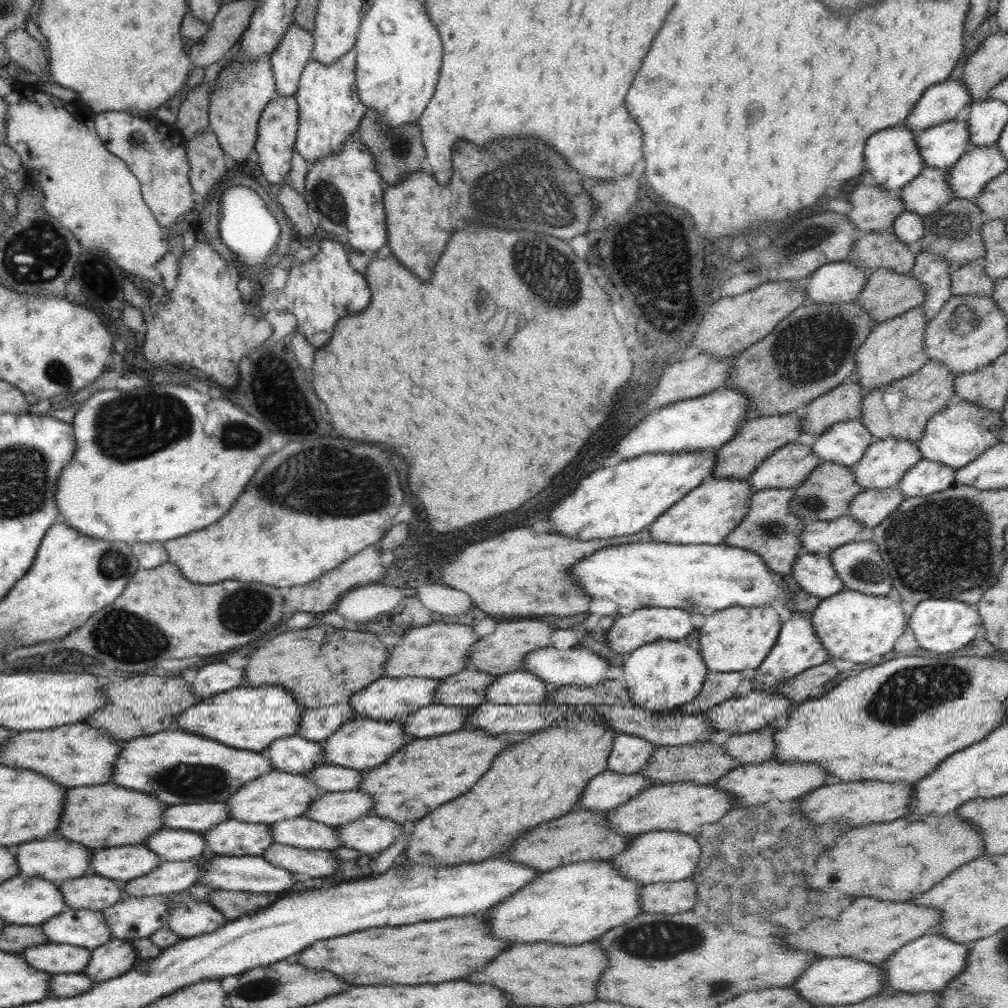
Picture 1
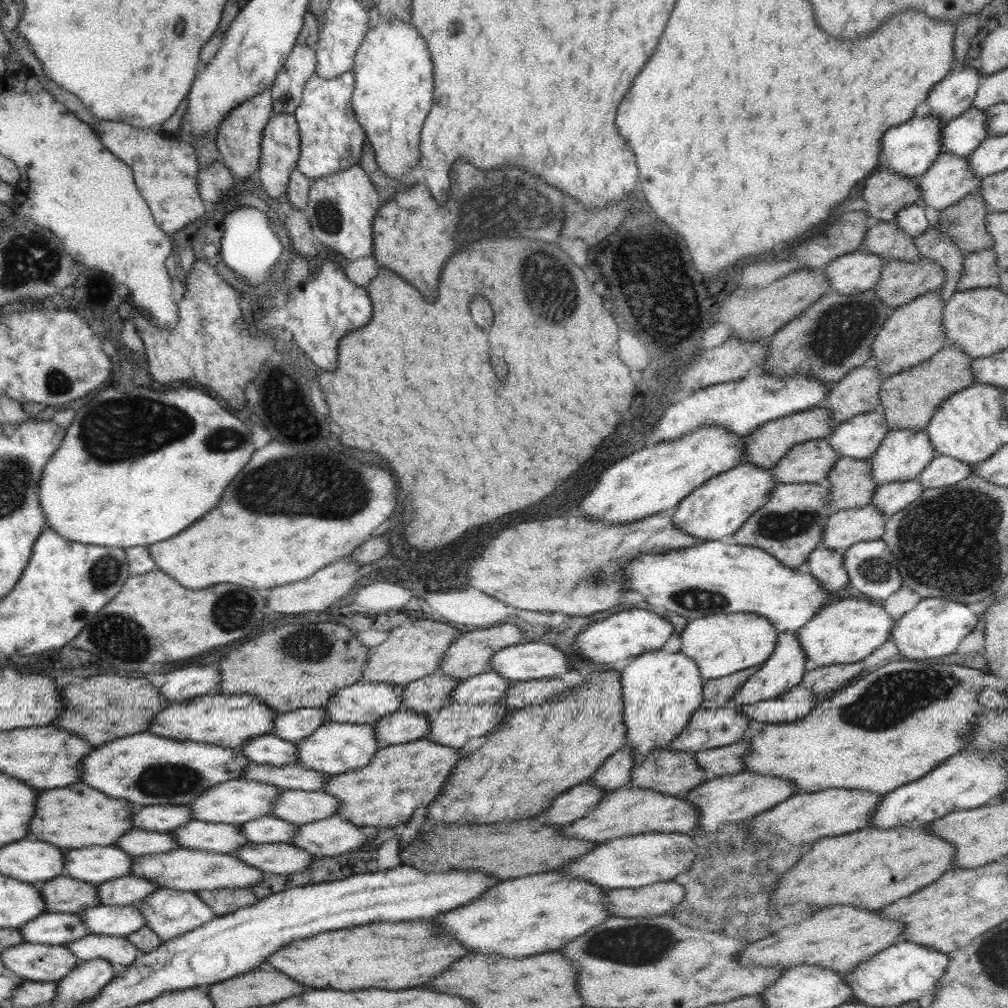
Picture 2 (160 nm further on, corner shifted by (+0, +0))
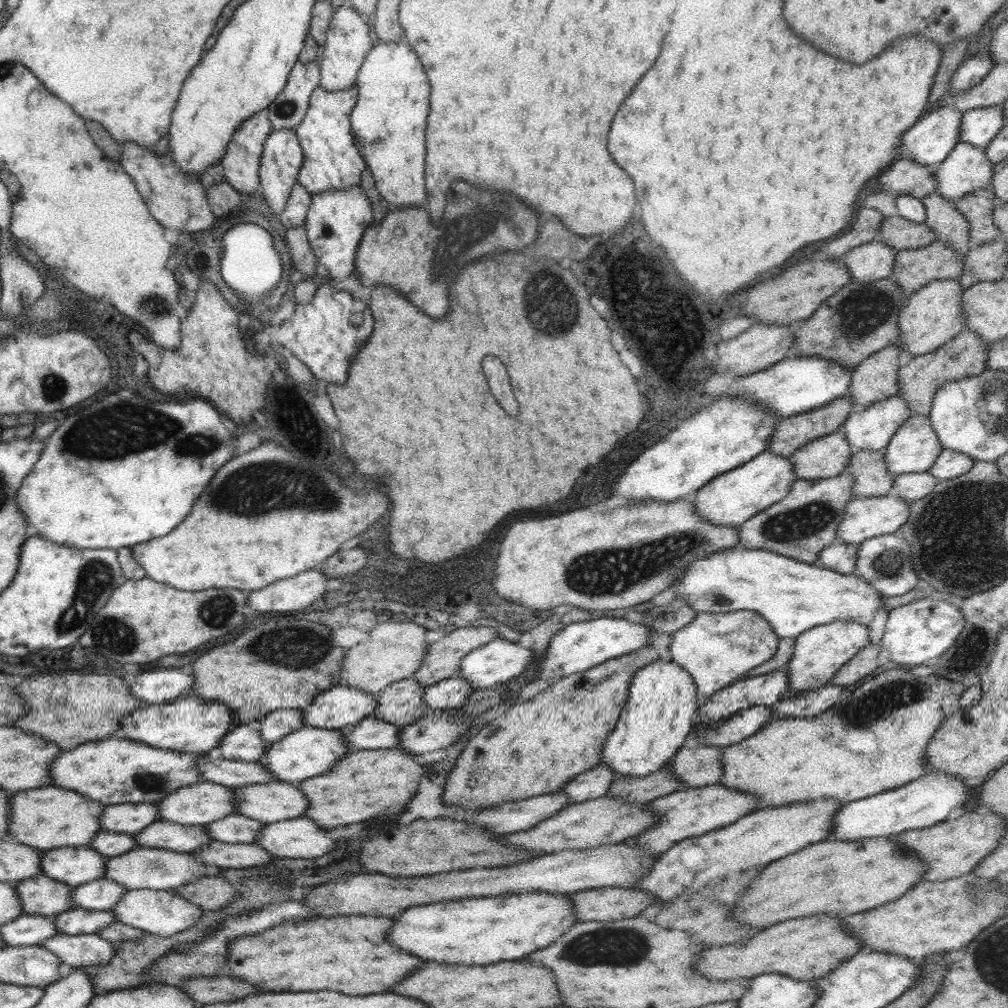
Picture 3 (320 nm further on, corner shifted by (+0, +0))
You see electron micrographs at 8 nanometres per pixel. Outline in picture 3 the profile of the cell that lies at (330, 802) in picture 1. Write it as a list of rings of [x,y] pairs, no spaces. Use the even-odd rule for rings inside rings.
[[[280,781],[233,787],[233,794],[238,813],[264,823],[302,817],[309,805],[297,786]]]

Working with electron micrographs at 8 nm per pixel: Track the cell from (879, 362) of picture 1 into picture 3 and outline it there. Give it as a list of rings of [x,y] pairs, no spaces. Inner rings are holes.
[[[957,279],[931,280],[913,291],[898,317],[900,334],[897,344],[901,346],[902,352],[906,351],[914,356],[928,354],[954,338],[966,326],[965,314],[961,308],[963,291]]]

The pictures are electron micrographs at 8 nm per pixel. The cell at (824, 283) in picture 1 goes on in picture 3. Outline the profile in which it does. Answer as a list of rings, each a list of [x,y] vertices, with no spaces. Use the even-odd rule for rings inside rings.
[[[882,240],[851,248],[842,260],[854,281],[867,283],[892,276],[896,252]]]

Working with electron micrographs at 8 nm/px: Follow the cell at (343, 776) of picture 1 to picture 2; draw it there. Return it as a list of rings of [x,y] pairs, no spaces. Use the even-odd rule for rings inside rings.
[[[297,762],[279,767],[250,763],[250,766],[247,766],[247,769],[243,772],[243,778],[246,780],[255,780],[284,789],[302,791],[322,791],[330,777],[331,775],[325,772],[304,768]]]

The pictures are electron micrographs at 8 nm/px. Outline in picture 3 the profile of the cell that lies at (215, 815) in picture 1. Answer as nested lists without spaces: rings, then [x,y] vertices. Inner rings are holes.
[[[124,803],[105,805],[99,820],[106,832],[135,834],[161,818],[156,804]]]

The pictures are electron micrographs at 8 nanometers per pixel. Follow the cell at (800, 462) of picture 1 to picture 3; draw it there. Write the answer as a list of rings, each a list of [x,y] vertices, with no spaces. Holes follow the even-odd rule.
[[[842,430],[811,440],[790,457],[796,478],[823,479],[838,476],[849,466],[854,449]]]

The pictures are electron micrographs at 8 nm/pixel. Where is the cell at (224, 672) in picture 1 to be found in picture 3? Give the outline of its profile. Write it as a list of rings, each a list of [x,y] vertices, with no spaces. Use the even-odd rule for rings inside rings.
[[[170,668],[170,670],[164,670],[164,672],[142,672],[140,676],[138,674],[132,674],[129,690],[133,692],[136,698],[139,698],[144,703],[149,705],[162,704],[172,702],[172,700],[178,698],[178,696],[186,696],[189,688],[194,684],[195,676],[186,668]]]

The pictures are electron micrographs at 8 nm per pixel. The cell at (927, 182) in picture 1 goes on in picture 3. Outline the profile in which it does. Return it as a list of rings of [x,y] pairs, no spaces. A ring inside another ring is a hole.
[[[959,142],[949,155],[939,164],[937,170],[933,170],[938,193],[946,200],[954,202],[964,195],[976,189],[986,189],[990,187],[992,181],[993,164],[988,160],[984,151],[972,144]]]

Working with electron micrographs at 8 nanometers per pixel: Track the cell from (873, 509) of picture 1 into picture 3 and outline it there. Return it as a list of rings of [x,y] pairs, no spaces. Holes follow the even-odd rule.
[[[929,471],[911,472],[893,476],[892,494],[903,498],[907,503],[930,494],[938,480]]]

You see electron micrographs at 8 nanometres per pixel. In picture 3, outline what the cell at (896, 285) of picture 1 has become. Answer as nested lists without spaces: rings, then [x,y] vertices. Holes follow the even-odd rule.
[[[932,242],[924,248],[896,252],[892,277],[908,297],[931,280],[957,279],[965,256],[956,254],[944,242]]]

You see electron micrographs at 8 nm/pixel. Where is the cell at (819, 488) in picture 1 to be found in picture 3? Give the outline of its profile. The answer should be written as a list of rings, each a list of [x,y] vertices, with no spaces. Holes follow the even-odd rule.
[[[885,449],[879,451],[854,450],[849,458],[849,466],[846,470],[853,476],[853,498],[884,496],[892,492],[893,475],[889,473],[885,463]]]

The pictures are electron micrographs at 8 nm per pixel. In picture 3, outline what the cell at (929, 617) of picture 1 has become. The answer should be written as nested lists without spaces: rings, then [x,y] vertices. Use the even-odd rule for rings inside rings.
[[[923,598],[890,610],[881,644],[890,653],[890,661],[896,664],[922,664],[947,652],[964,625],[960,608],[944,601]]]

